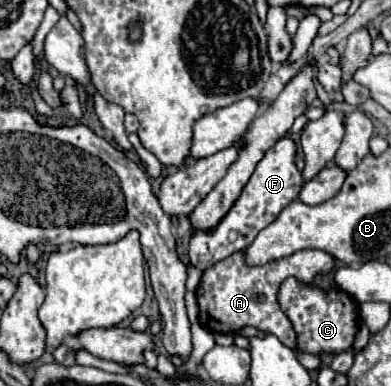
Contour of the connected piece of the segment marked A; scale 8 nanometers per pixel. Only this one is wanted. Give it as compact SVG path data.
M303 249L261 267L247 265L245 253L237 251L227 259L207 267L201 273L201 283L197 287L199 321L211 333L237 333L243 327L251 325L265 333L275 335L283 345L297 349L297 333L277 301L281 283L287 277L295 277L299 283L311 287L317 275L325 275L333 269L335 269L335 257L323 249Z

